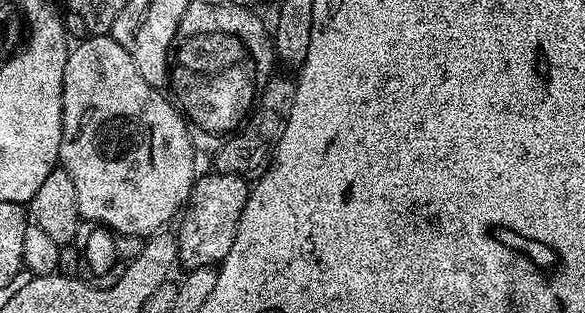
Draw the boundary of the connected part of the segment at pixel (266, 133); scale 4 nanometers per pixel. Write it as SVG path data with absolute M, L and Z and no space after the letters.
M279 73L272 74L266 85L260 90L257 102L250 115L247 116L241 130L224 138L219 150L214 152L214 170L230 175L258 177L271 165L275 146L279 144L281 133L285 133L287 118L295 96L295 79L282 79Z

